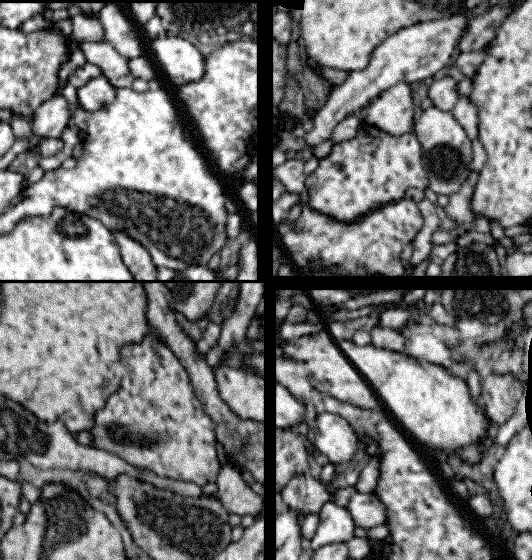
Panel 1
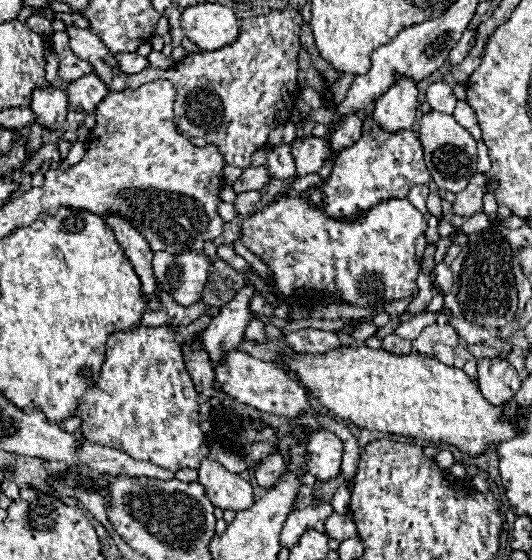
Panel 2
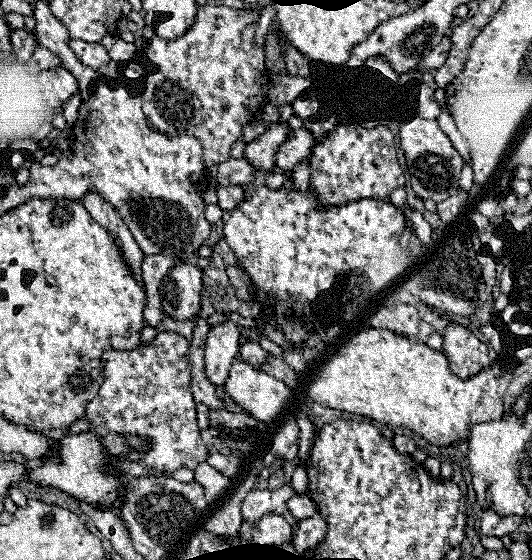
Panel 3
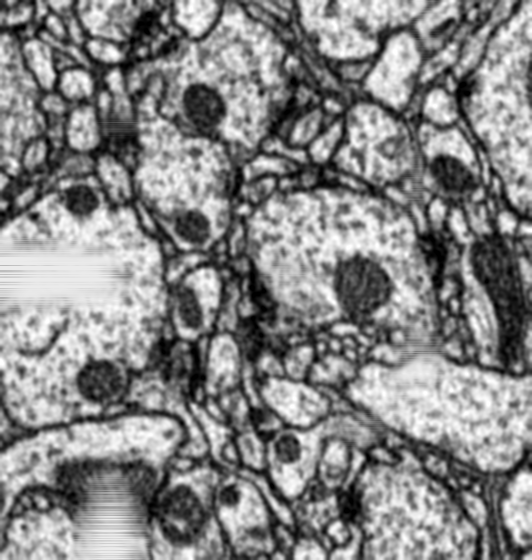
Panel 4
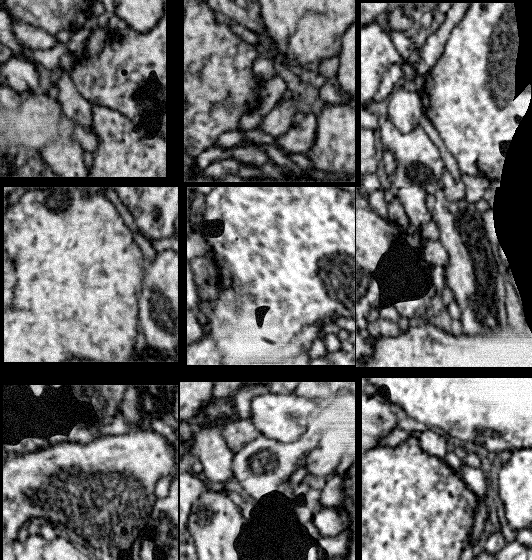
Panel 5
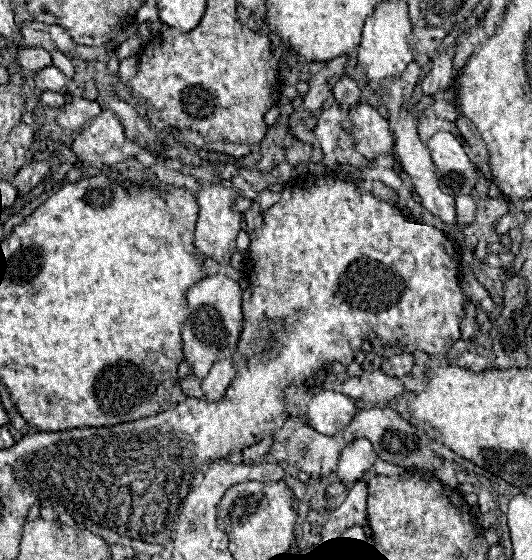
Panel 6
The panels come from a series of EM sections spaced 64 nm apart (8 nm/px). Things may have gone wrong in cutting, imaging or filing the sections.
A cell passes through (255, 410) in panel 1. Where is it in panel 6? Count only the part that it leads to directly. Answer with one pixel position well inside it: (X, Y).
(331, 413)

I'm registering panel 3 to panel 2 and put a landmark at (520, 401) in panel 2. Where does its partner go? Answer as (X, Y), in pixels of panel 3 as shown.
(491, 382)

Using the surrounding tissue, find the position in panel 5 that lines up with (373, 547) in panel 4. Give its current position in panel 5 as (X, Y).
(371, 529)

